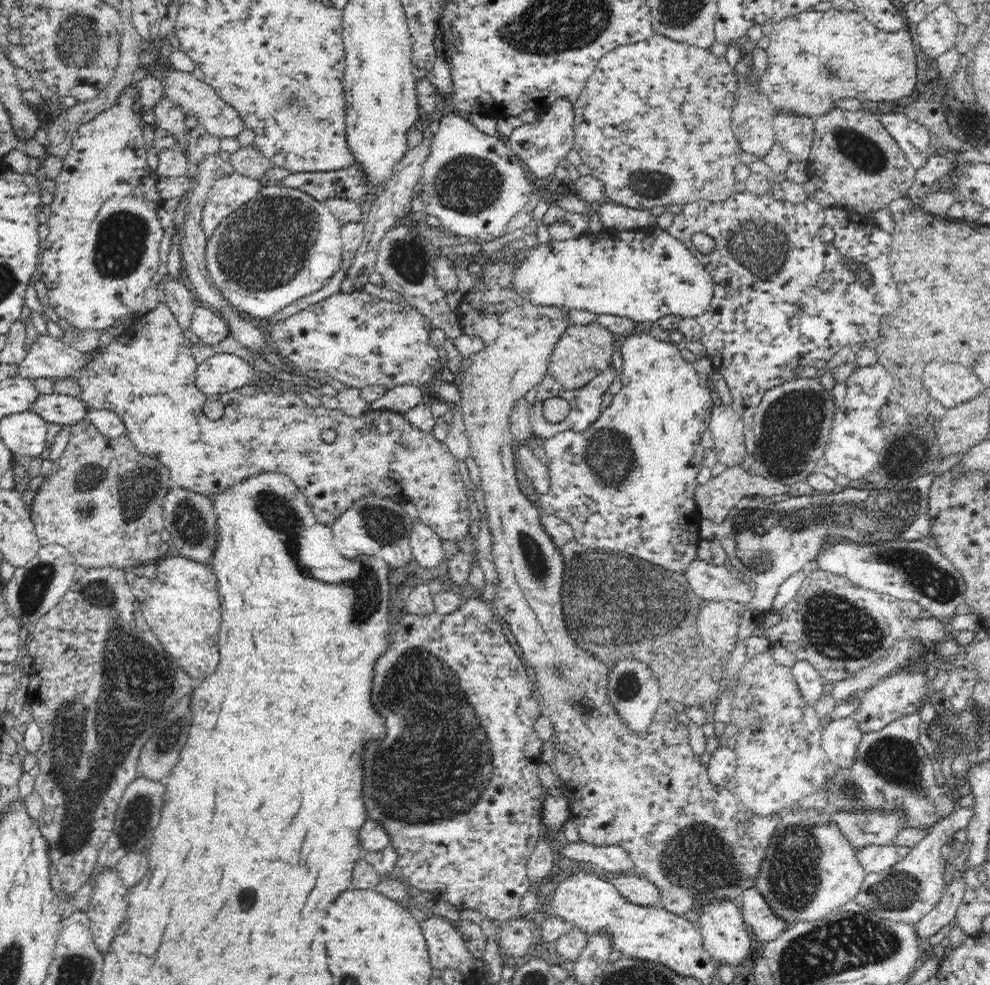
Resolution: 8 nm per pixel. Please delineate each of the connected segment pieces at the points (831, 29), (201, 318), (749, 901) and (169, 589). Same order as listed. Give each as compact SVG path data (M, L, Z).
M832 8L826 12L803 11L783 18L774 24L767 55L770 66L756 82L757 88L766 94L775 109L803 114L813 119L826 114L840 98L892 102L908 96L916 86L916 52L910 34L904 30L886 34L860 12Z
M199 306L194 308L190 329L202 343L229 345L230 334L226 323L210 308Z
M756 887L743 890L739 906L744 923L750 927L750 934L756 945L779 938L788 928L786 922L779 920L773 914Z
M186 557L166 558L158 564L156 580L152 580L148 598L142 604L144 618L154 630L166 652L182 666L192 678L204 678L212 674L220 662L218 632L220 632L220 600L216 588L216 576L210 566L198 564Z

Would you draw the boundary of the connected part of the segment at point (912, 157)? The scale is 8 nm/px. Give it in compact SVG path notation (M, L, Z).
M883 114L879 121L898 143L908 162L915 168L922 168L933 151L930 148L930 133L921 124L904 118L904 114Z

